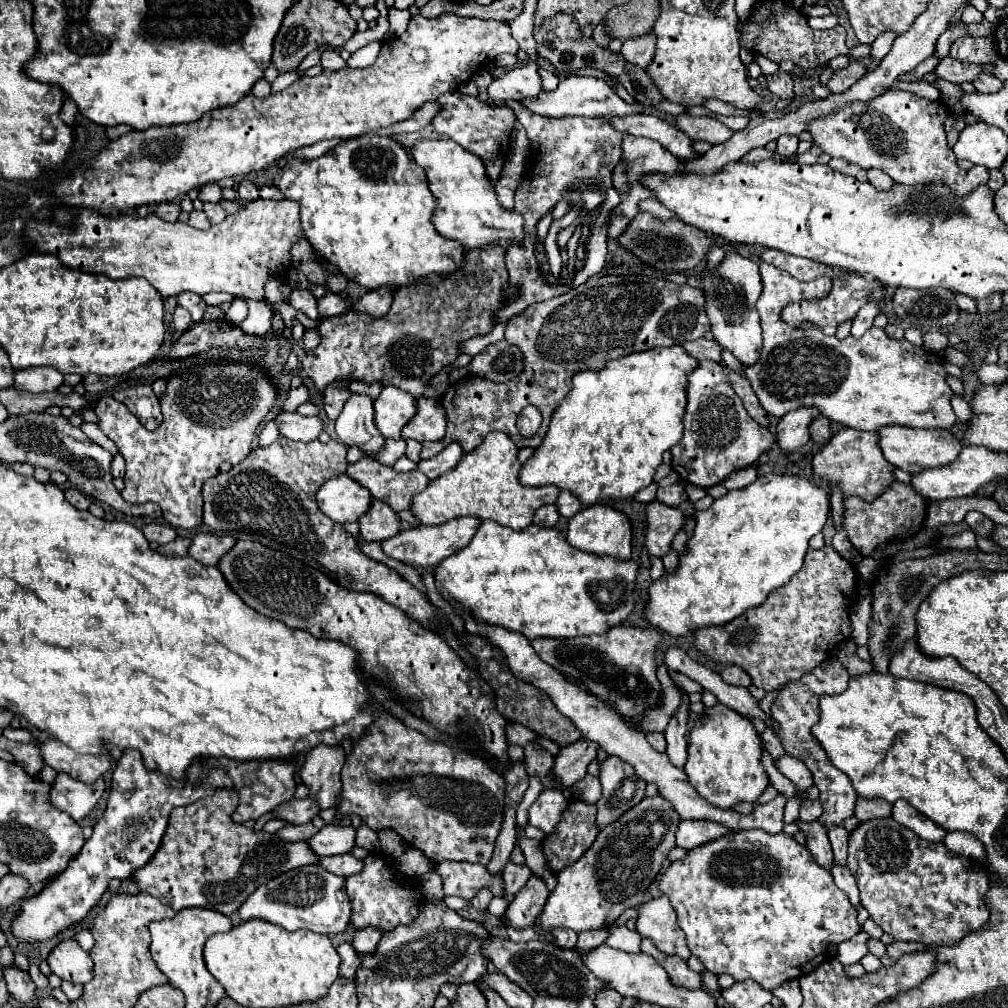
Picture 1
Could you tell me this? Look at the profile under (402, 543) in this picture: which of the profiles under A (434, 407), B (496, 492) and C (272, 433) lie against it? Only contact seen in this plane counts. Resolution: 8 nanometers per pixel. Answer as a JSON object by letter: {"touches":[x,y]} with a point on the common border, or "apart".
{"A":"apart","B":{"touches":[453,519]},"C":"apart"}

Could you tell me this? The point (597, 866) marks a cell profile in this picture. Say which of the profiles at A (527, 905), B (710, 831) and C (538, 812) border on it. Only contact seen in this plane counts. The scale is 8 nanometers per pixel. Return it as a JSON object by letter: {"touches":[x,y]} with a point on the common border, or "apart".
{"A":{"touches":[542,910]},"B":{"touches":[676,832]},"C":"apart"}

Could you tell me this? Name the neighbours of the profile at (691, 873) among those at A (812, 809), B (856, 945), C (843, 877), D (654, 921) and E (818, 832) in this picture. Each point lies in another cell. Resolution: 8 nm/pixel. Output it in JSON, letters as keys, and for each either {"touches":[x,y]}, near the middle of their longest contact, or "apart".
{"A":"apart","B":{"touches":[844,941]},"C":{"touches":[841,890]},"D":{"touches":[678,922]},"E":{"touches":[815,859]}}

